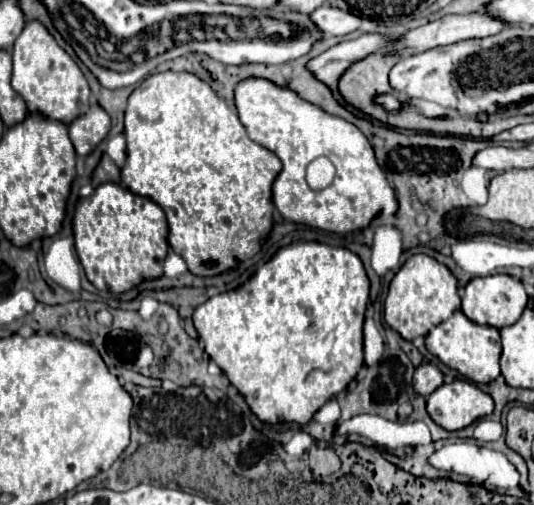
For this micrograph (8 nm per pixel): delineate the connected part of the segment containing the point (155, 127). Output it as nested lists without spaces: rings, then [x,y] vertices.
[[[165,71],[165,73],[155,73],[155,75],[147,77],[129,97],[129,105],[127,105],[127,113],[125,113],[125,137],[127,137],[127,161],[125,161],[125,167],[121,169],[121,179],[135,195],[147,197],[147,199],[155,201],[157,205],[161,205],[161,209],[165,211],[167,221],[169,221],[169,245],[177,255],[181,255],[185,259],[187,269],[193,275],[215,277],[215,275],[235,269],[237,263],[247,261],[259,253],[261,245],[265,243],[265,239],[273,227],[271,185],[273,185],[275,177],[279,175],[279,171],[283,169],[283,165],[275,153],[271,153],[269,149],[265,149],[249,139],[245,127],[241,125],[241,121],[237,117],[237,111],[229,103],[225,103],[205,81],[201,81],[199,77],[195,77],[191,73],[181,73],[181,71]]]

